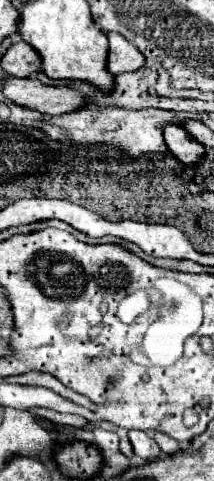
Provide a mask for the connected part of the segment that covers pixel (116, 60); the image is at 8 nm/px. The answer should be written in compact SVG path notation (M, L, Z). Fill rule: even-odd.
M108 33L108 41L108 71L112 75L136 71L144 65L144 55L136 47L132 47L120 33Z

